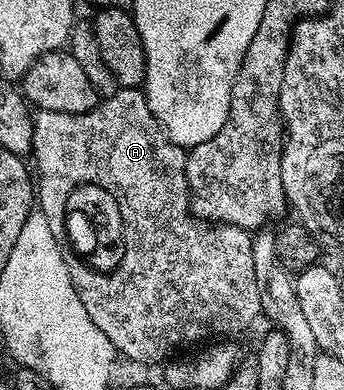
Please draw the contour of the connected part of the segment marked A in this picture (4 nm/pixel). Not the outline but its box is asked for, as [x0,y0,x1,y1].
[32,88,262,364]

